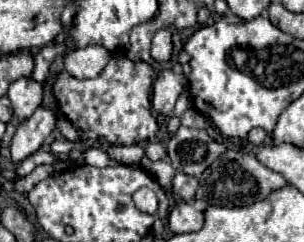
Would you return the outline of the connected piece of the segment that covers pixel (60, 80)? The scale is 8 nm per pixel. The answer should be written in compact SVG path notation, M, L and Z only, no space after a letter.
M127 55L111 59L103 73L95 79L75 79L65 69L57 73L53 83L53 95L63 109L63 115L73 127L81 129L81 141L99 139L105 147L109 145L135 145L151 141L159 127L151 115L149 89L153 85L155 69L147 61L131 61Z

